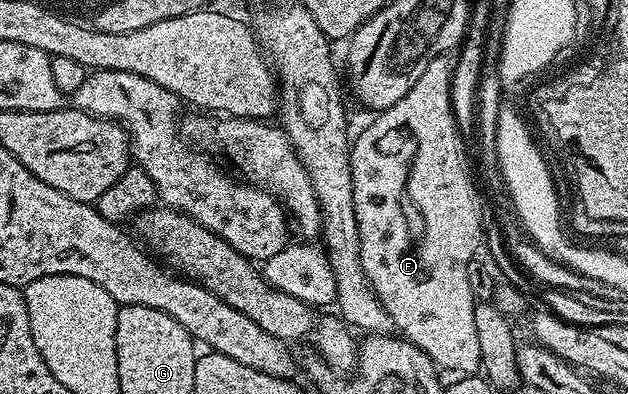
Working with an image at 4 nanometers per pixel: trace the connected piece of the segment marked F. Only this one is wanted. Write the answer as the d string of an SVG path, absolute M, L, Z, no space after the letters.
M444 54L433 58L433 62L429 62L429 66L425 66L425 71L421 74L421 78L417 78L417 82L413 82L413 90L409 90L409 94L405 94L405 98L401 98L401 102L394 104L392 108L384 108L378 113L379 116L359 137L357 135L354 137L353 143L350 145L351 151L351 174L352 174L352 190L353 190L353 206L355 207L356 214L356 224L359 227L360 234L360 260L361 266L364 267L364 272L368 276L369 282L372 284L373 290L376 292L377 298L381 302L381 306L385 308L388 315L395 323L396 329L406 339L414 342L418 348L421 349L425 354L429 354L429 358L434 364L436 364L440 369L446 370L448 368L451 372L459 372L455 374L475 374L480 371L481 365L479 359L481 358L481 346L477 343L477 326L473 323L473 310L477 303L473 290L469 290L469 262L476 259L477 253L475 252L479 248L479 243L483 240L483 212L479 209L479 194L481 198L481 192L478 188L475 189L475 180L471 177L471 164L467 161L467 148L463 145L463 140L465 140L464 133L459 131L459 124L455 120L455 111L451 105L451 79L453 78L453 70L455 65L453 63L452 57L450 55Z

